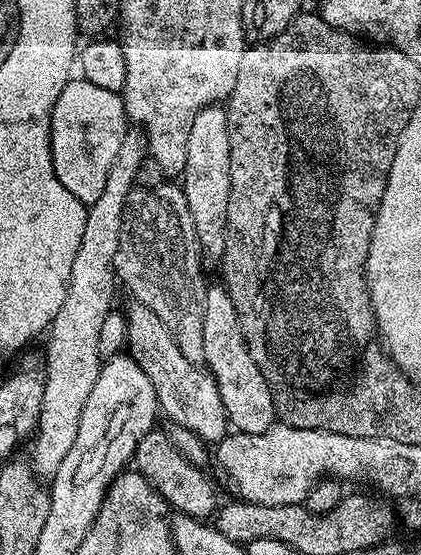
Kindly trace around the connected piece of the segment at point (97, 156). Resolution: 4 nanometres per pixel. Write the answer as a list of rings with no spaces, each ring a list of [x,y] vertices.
[[[72,79],[60,91],[56,99],[56,107],[50,112],[50,150],[52,151],[52,167],[56,171],[56,179],[80,199],[80,203],[89,207],[100,199],[108,179],[108,171],[112,171],[112,162],[124,143],[124,135],[128,132],[128,122],[124,103],[119,94],[104,91],[104,87],[96,87],[96,83],[88,83],[85,79]]]

